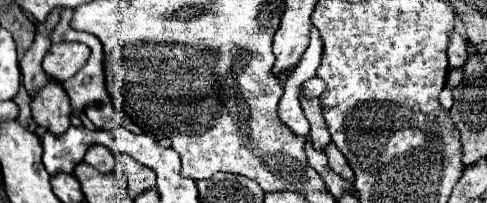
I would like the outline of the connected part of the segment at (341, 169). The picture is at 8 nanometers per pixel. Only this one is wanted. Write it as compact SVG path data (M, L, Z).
M333 143L325 149L325 155L329 157L329 165L331 165L331 169L333 169L339 177L343 177L345 181L351 181L351 183L355 181L355 175L353 175L353 171L351 171L351 167L347 165L343 153L339 153L339 149L337 149Z

